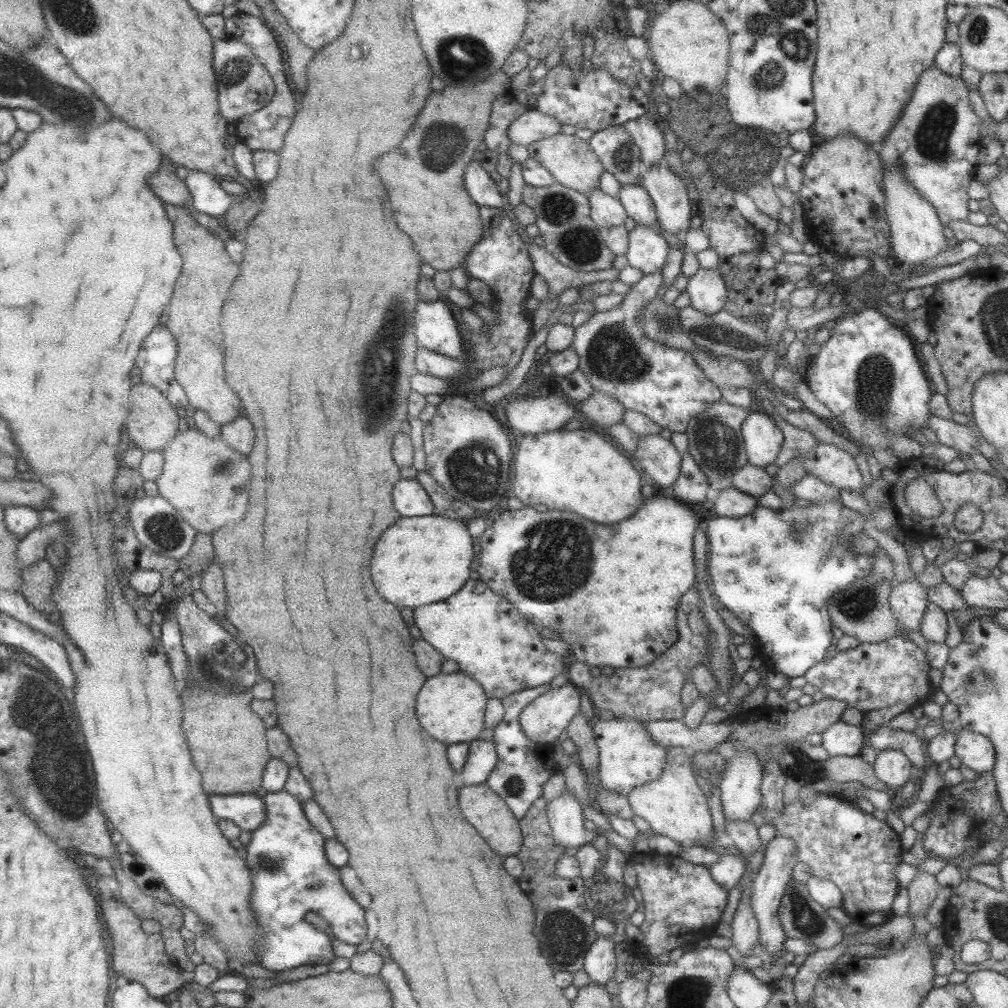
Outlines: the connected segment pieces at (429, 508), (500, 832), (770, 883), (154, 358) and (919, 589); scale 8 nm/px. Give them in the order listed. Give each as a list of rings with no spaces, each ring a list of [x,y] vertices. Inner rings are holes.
[[[418,479],[400,480],[394,486],[394,506],[402,516],[426,516],[432,515],[434,505],[426,489],[418,482]]]
[[[486,783],[464,785],[460,788],[460,810],[498,854],[502,856],[518,854],[524,839],[520,821],[512,814],[505,801]]]
[[[777,834],[766,845],[764,862],[762,862],[760,870],[754,874],[751,880],[752,910],[759,922],[759,942],[765,948],[762,959],[769,960],[772,964],[774,964],[772,956],[784,948],[784,940],[788,937],[780,924],[778,909],[780,908],[782,897],[786,894],[788,883],[792,879],[792,868],[799,862],[796,853],[797,848],[794,840]]]
[[[160,325],[144,340],[136,366],[142,368],[142,382],[155,386],[173,406],[186,409],[189,398],[175,379],[175,358],[178,358],[176,338],[166,325]]]
[[[917,579],[894,583],[896,586],[892,588],[892,593],[889,597],[889,606],[894,617],[896,617],[898,624],[904,629],[908,628],[910,631],[921,631],[922,620],[926,615],[929,604],[926,588],[922,587],[920,581]]]

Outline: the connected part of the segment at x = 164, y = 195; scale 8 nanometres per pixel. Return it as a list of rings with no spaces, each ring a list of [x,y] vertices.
[[[165,168],[158,170],[154,175],[150,175],[147,178],[147,185],[149,190],[166,203],[183,206],[191,200],[191,194],[185,180],[180,179]]]

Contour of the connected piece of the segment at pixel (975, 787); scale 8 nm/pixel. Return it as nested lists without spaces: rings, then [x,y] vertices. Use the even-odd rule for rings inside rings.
[[[980,773],[976,780],[964,779],[955,786],[942,787],[938,796],[931,801],[927,815],[930,824],[926,832],[923,832],[922,844],[928,854],[947,862],[958,861],[967,850],[975,846],[982,847],[990,840],[998,840],[1007,829],[1007,816],[999,801],[997,784],[992,773]]]

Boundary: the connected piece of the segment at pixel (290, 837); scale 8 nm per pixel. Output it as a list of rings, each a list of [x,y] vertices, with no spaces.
[[[286,789],[280,792],[267,792],[263,799],[267,814],[265,823],[255,831],[251,831],[251,840],[243,851],[253,882],[249,902],[255,910],[255,919],[261,932],[255,948],[259,964],[268,970],[286,970],[286,968],[296,968],[304,964],[329,965],[336,958],[332,952],[333,938],[317,930],[304,919],[304,916],[310,911],[317,912],[330,924],[334,938],[346,944],[358,946],[366,941],[366,932],[368,932],[364,919],[365,910],[346,890],[340,878],[339,868],[326,859],[324,848],[326,838],[306,818],[301,800],[286,792]]]

